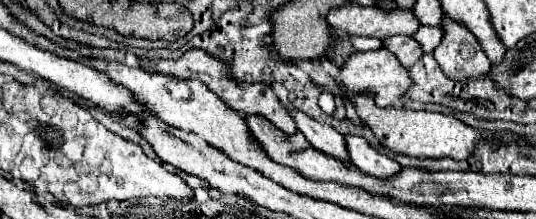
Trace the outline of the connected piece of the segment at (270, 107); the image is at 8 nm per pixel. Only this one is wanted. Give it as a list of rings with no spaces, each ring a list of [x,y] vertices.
[[[187,50],[179,60],[141,60],[141,68],[151,70],[151,72],[161,72],[161,74],[171,74],[177,78],[199,78],[201,82],[205,82],[209,86],[209,90],[213,90],[217,96],[221,96],[233,110],[241,112],[241,114],[259,114],[263,118],[267,118],[271,124],[275,124],[279,130],[283,130],[285,134],[293,134],[297,132],[297,126],[293,122],[293,118],[289,116],[289,112],[283,108],[283,104],[279,102],[277,94],[271,90],[271,86],[267,84],[251,84],[251,82],[237,82],[229,70],[225,70],[225,66],[221,66],[219,60],[211,58],[207,52],[203,50]]]

